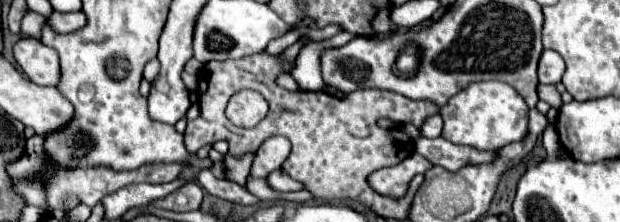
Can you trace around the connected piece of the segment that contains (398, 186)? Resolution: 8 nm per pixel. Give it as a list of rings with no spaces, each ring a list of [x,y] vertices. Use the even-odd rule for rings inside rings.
[[[410,154],[410,158],[406,158],[404,162],[396,164],[394,168],[382,168],[382,170],[374,172],[368,178],[368,184],[370,184],[372,190],[376,190],[382,196],[402,198],[402,196],[406,196],[410,180],[416,174],[424,174],[430,166],[432,164],[424,156]]]

